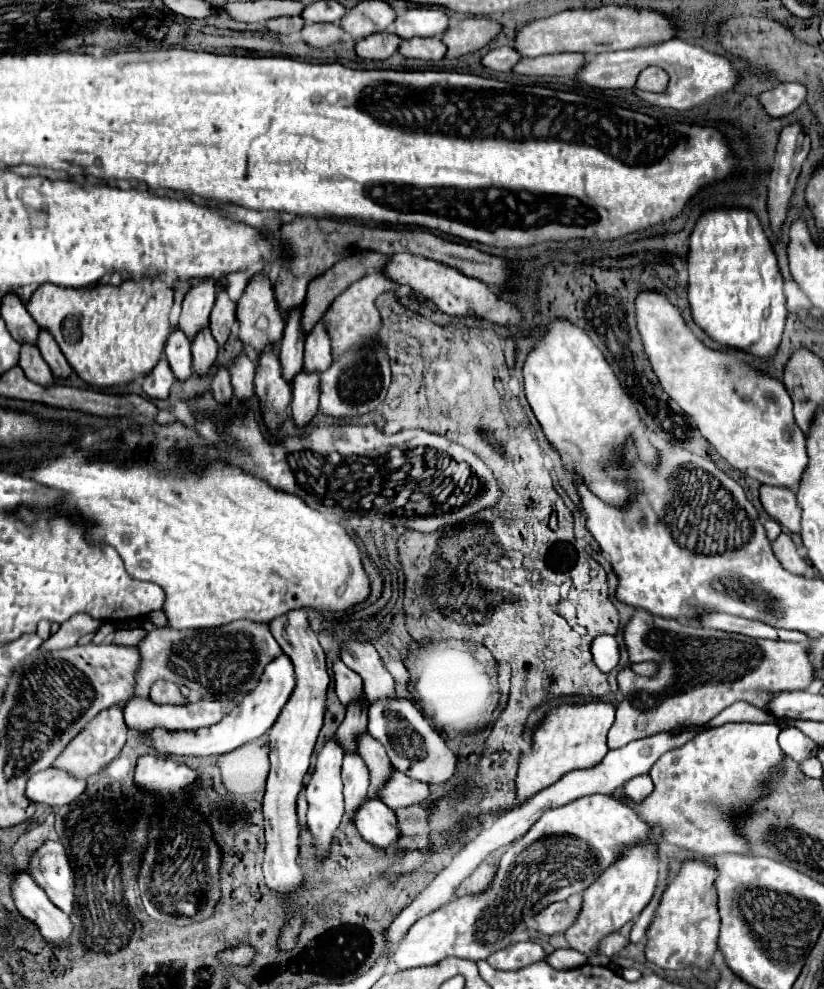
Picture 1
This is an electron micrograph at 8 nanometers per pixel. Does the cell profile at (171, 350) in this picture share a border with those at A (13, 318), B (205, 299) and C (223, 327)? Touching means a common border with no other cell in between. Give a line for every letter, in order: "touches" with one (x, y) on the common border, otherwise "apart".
A: apart
B: touches (184, 332)
C: apart

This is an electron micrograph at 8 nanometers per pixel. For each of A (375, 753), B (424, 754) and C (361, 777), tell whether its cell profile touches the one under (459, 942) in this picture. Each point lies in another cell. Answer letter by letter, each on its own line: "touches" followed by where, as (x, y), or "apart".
A: apart
B: apart
C: apart

